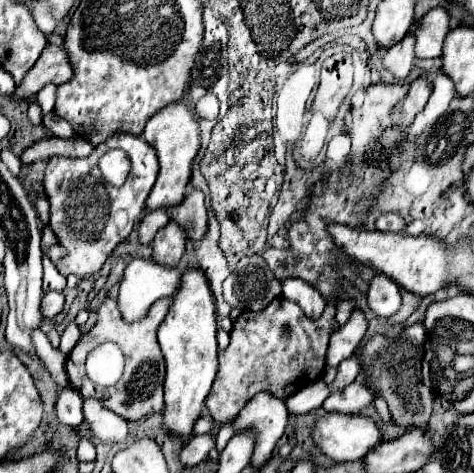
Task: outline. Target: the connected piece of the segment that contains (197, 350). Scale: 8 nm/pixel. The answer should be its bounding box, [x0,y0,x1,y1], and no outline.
[159,266,217,440]

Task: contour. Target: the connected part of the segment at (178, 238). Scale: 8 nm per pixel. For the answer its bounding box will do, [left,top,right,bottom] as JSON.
[151,220,185,266]

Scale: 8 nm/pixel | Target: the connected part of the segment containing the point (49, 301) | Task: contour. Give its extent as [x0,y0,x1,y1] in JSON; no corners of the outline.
[41,292,63,320]

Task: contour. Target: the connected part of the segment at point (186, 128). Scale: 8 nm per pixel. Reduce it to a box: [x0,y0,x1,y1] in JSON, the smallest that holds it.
[143,100,199,210]

